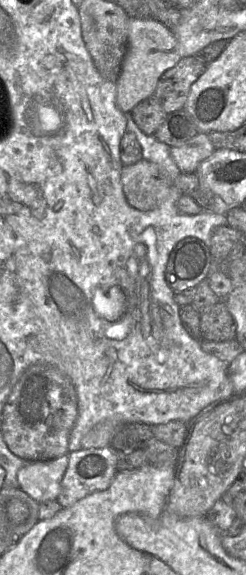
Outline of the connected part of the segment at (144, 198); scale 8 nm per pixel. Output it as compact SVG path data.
M141 159L132 165L123 165L121 183L127 202L140 211L155 209L168 193L168 184L159 166Z

